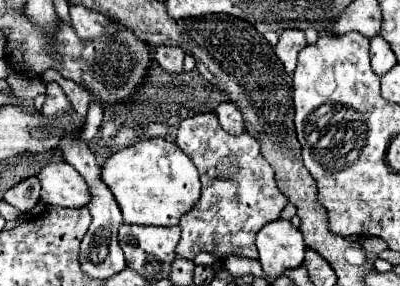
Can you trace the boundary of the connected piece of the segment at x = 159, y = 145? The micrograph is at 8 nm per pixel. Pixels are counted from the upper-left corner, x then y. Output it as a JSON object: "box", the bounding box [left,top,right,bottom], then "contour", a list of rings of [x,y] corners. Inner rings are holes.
{"box":[101,138,201,226],"contour":[[[165,138],[139,140],[119,152],[115,152],[101,166],[101,180],[109,186],[109,190],[115,196],[115,200],[121,208],[121,214],[123,214],[123,224],[175,226],[175,224],[179,224],[179,218],[193,208],[193,204],[199,200],[199,194],[201,194],[199,172],[197,172],[193,160],[185,152],[181,152],[181,148],[177,144],[173,144]]]}

